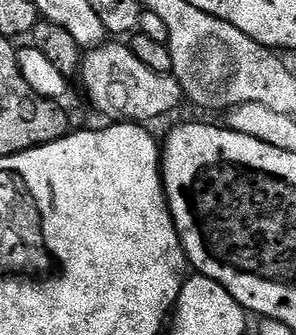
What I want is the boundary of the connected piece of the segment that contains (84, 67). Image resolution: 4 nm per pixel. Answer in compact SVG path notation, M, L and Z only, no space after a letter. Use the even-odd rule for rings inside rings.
M124 42L105 43L103 46L89 51L83 57L78 80L84 83L84 88L88 91L88 100L101 112L107 119L112 122L149 122L148 120L156 120L159 116L164 116L167 112L172 112L179 106L182 101L182 93L180 84L176 81L175 76L171 74L157 74L154 70L150 70L146 66L142 66L142 62L138 62L138 58L134 58L131 47Z

